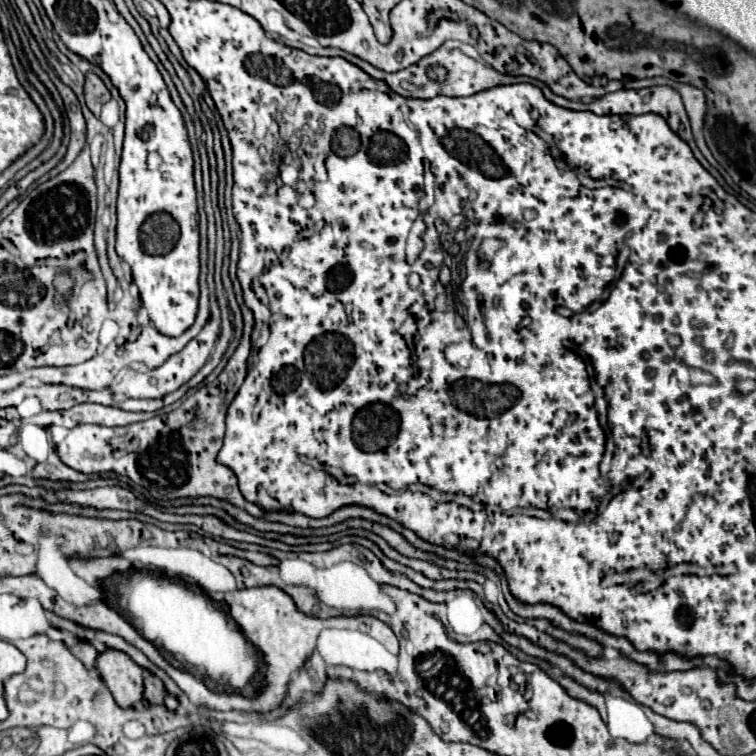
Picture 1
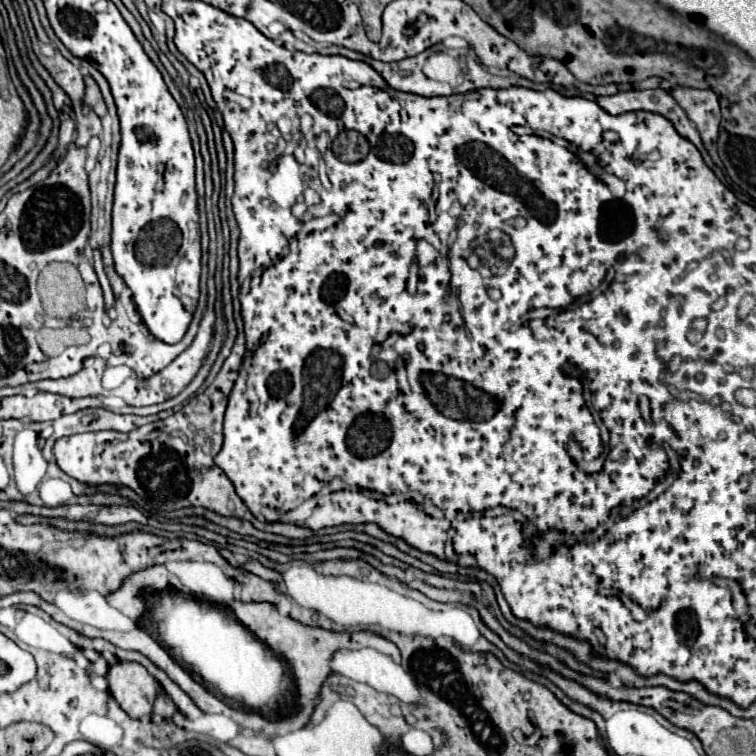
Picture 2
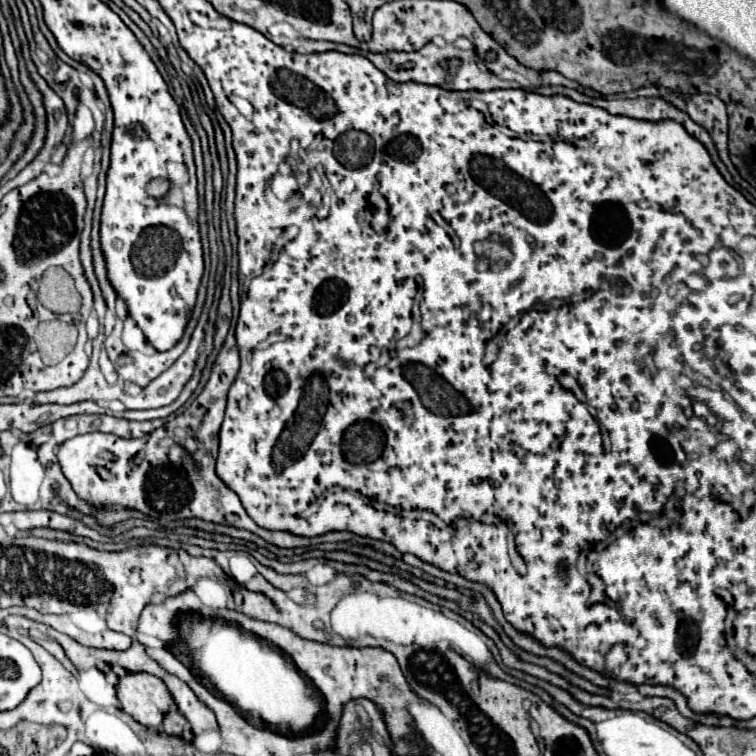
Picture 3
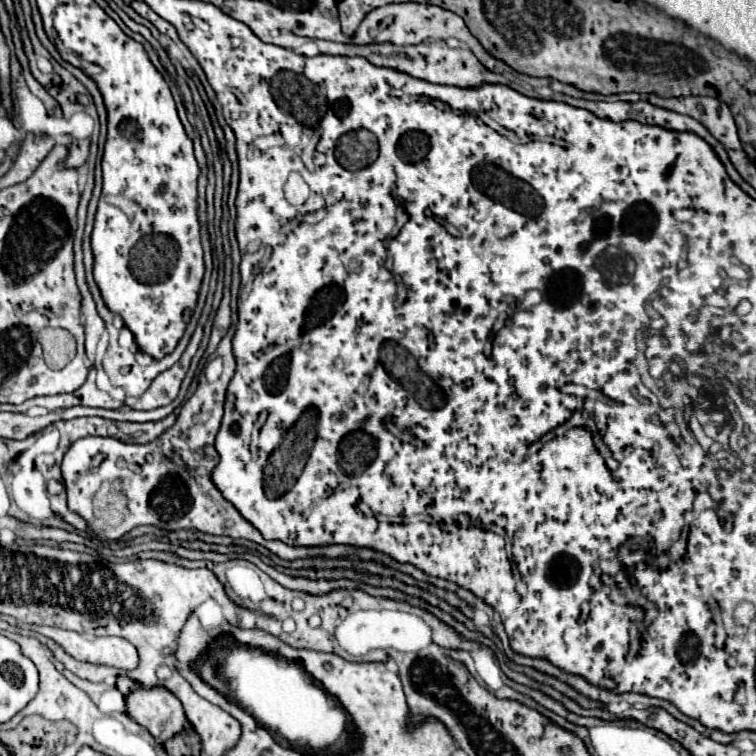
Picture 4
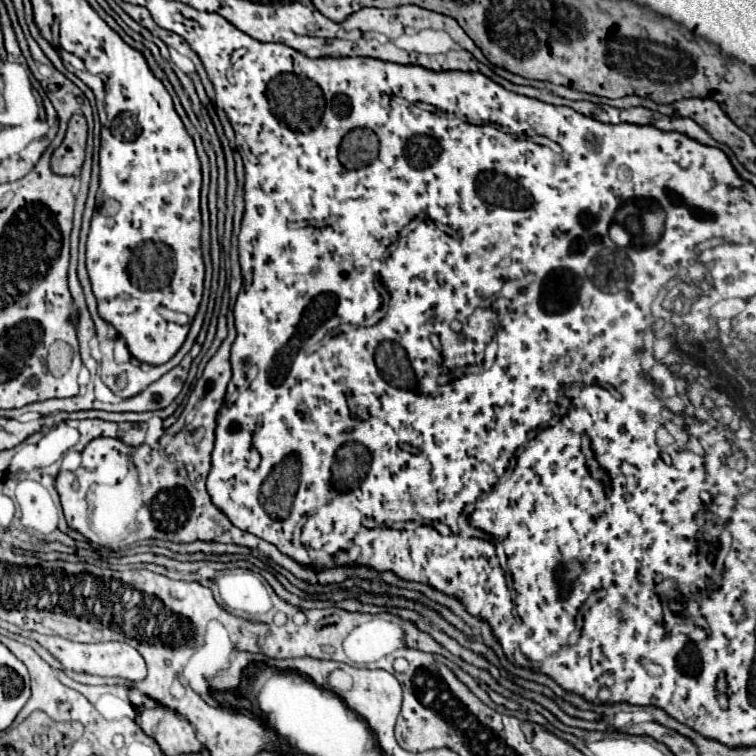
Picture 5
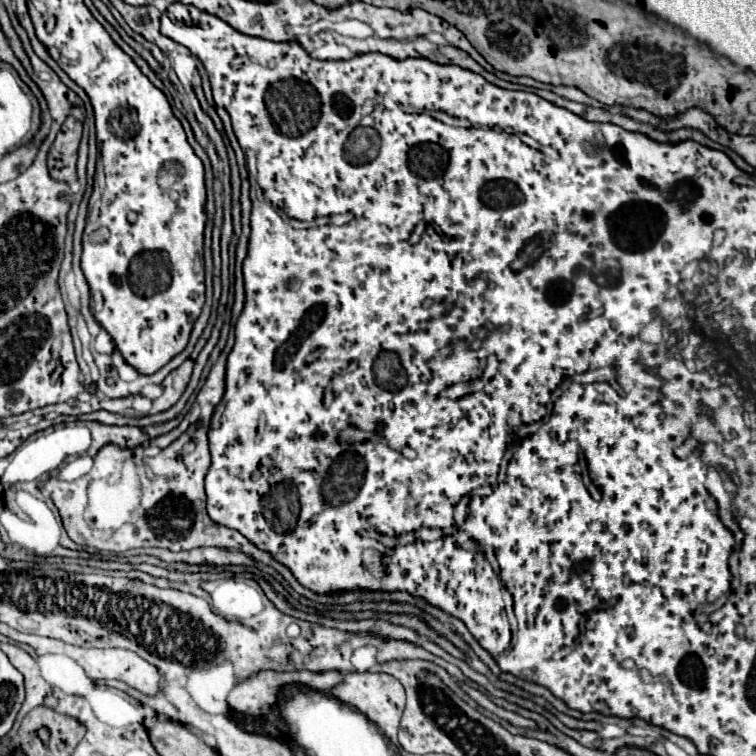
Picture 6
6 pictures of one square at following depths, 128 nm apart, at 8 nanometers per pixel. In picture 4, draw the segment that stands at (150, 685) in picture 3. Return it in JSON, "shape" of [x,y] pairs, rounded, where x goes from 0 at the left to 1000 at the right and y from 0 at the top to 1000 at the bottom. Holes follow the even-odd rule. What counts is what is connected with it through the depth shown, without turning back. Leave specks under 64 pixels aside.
{"shape":[[[177,907],[167,918],[167,944],[190,960],[209,984],[222,981],[246,960],[246,944],[238,926],[217,907]]]}

